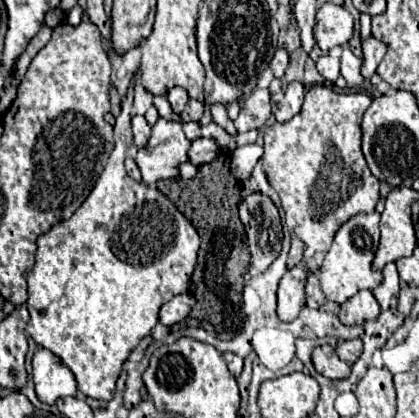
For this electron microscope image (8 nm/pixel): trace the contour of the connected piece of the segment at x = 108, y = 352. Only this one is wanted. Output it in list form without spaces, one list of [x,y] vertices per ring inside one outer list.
[[[140,71],[134,75],[128,93],[122,103],[122,111],[114,123],[114,151],[98,177],[94,189],[78,211],[54,225],[46,235],[38,237],[36,265],[28,271],[28,301],[30,321],[26,333],[40,345],[56,353],[74,373],[78,391],[92,399],[110,401],[116,393],[116,381],[124,361],[142,337],[150,335],[158,323],[160,307],[180,293],[188,293],[192,271],[196,265],[196,253],[200,237],[186,217],[156,189],[136,183],[124,169],[126,149],[132,145],[132,95],[134,83]]]

